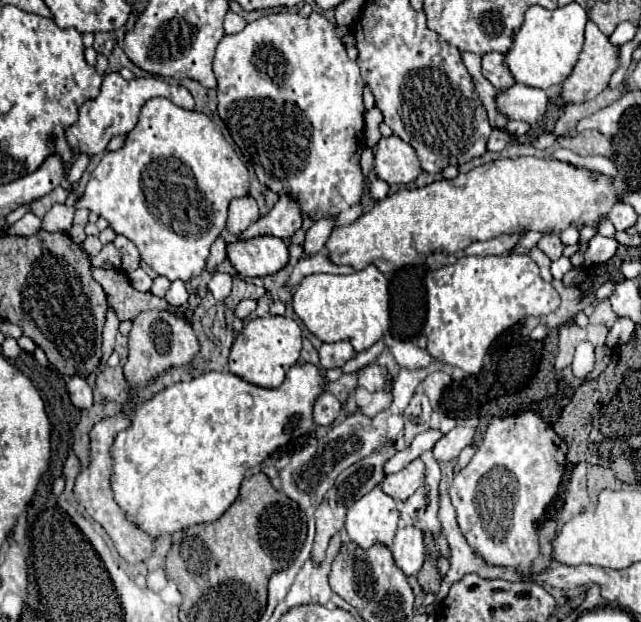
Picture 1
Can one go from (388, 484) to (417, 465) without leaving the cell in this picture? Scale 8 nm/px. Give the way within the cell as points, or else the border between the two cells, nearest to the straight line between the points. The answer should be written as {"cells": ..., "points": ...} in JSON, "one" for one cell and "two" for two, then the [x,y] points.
{"cells":"one","points":[[389,489]]}

